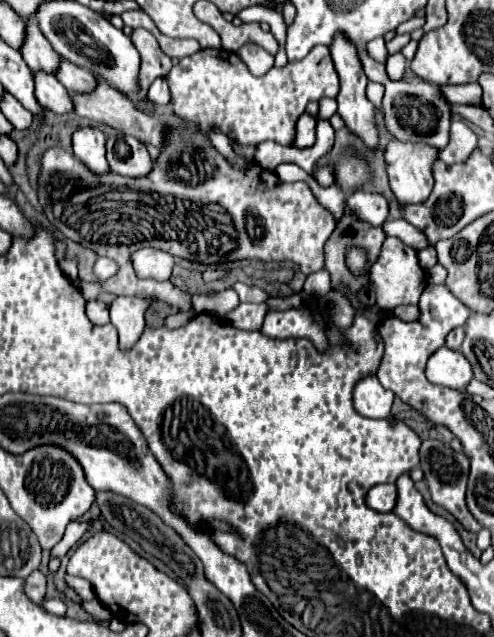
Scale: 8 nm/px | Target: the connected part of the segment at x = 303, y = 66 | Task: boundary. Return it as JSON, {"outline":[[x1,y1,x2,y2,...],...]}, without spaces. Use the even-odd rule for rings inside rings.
{"outline":[[316,45,312,49,312,61,288,61,284,67,272,67,262,77,252,77,248,67,236,57,236,53,222,49,202,49,196,55,180,59,180,63,172,67,172,73,166,77,166,81,172,91,174,113,196,123,206,133,210,131,210,127,218,127,240,145,258,145,266,139,278,145,292,145,296,133,294,127,298,117,304,113,306,103,338,95,338,75,332,65,330,49,326,45]]}

